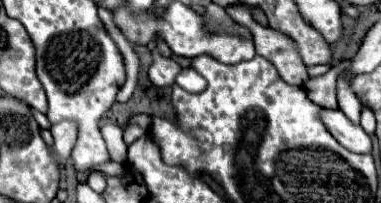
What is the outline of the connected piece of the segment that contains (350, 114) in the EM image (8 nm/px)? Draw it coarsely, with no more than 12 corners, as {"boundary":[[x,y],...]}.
{"boundary":[[345,76],[337,78],[339,110],[359,124],[361,104]]}

